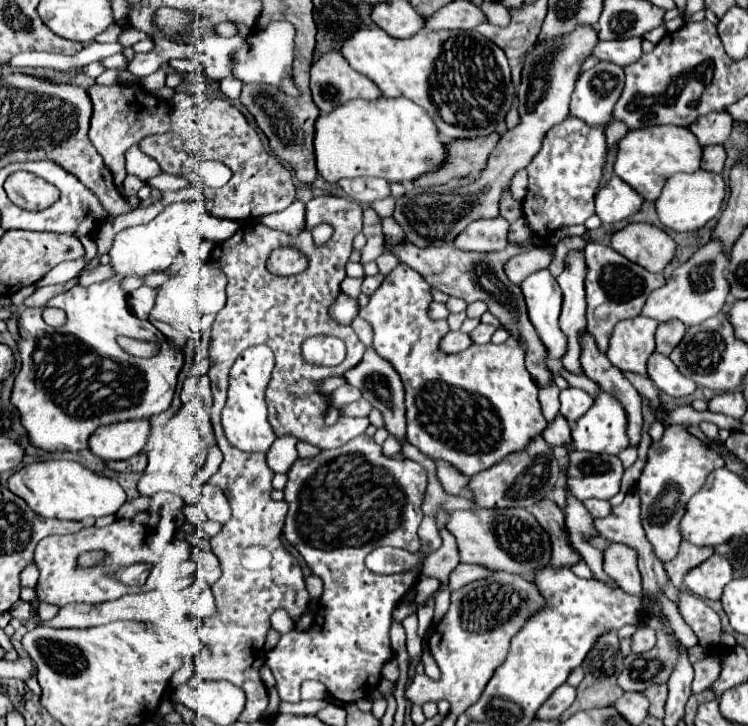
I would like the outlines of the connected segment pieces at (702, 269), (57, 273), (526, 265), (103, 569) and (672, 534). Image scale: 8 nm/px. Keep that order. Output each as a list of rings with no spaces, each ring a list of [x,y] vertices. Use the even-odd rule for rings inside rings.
[[[709,241],[705,247],[701,247],[687,263],[675,269],[673,277],[659,289],[651,291],[647,297],[647,303],[641,309],[641,315],[651,317],[659,323],[677,319],[683,325],[699,325],[701,321],[717,315],[721,307],[725,305],[725,299],[729,295],[729,285],[723,277],[723,269],[727,267],[729,259],[721,249],[719,241]]]
[[[77,259],[77,261],[69,261],[69,263],[59,263],[57,267],[53,267],[53,269],[41,279],[41,285],[67,283],[67,281],[73,279],[77,273],[81,273],[85,265],[87,265],[85,259]]]
[[[535,247],[529,253],[509,259],[505,265],[505,273],[515,285],[521,285],[525,277],[529,277],[531,273],[535,273],[539,269],[545,269],[549,263],[551,263],[551,253],[541,247]]]
[[[143,511],[137,513],[131,519],[117,519],[111,525],[105,527],[85,527],[73,535],[51,535],[39,541],[35,549],[35,563],[39,567],[39,581],[35,585],[37,601],[39,603],[51,603],[57,607],[65,607],[69,603],[87,603],[87,605],[97,605],[105,601],[119,599],[127,593],[133,593],[133,589],[125,585],[117,585],[113,581],[111,569],[113,565],[127,565],[127,563],[141,563],[149,559],[149,547],[147,539],[153,535],[155,525],[159,521],[157,513]],[[85,551],[103,551],[105,553],[105,563],[97,563],[93,567],[81,569],[77,565],[77,557]]]
[[[671,425],[665,429],[663,439],[651,443],[647,463],[637,481],[637,493],[641,499],[641,525],[653,547],[655,557],[661,563],[671,561],[681,543],[679,521],[685,515],[687,501],[705,485],[711,471],[723,467],[725,461],[697,437],[689,435],[683,425]]]

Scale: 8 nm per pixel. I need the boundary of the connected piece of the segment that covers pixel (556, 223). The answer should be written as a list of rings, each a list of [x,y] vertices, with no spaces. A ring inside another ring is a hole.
[[[567,117],[561,125],[555,125],[543,141],[541,151],[527,167],[529,171],[529,187],[527,195],[523,199],[523,217],[529,221],[529,227],[539,239],[545,239],[547,235],[555,233],[561,227],[567,225],[583,225],[593,213],[593,197],[599,187],[599,179],[605,165],[605,135],[603,127],[589,127],[583,121],[577,121],[577,117]]]

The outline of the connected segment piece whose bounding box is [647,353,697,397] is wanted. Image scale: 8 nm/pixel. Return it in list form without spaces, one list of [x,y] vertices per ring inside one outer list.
[[[653,353],[649,357],[647,369],[649,379],[671,397],[687,397],[697,389],[697,385],[689,377],[685,377],[669,357],[661,353]]]

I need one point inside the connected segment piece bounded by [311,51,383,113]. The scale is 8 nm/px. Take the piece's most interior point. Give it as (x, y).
(333, 82)

